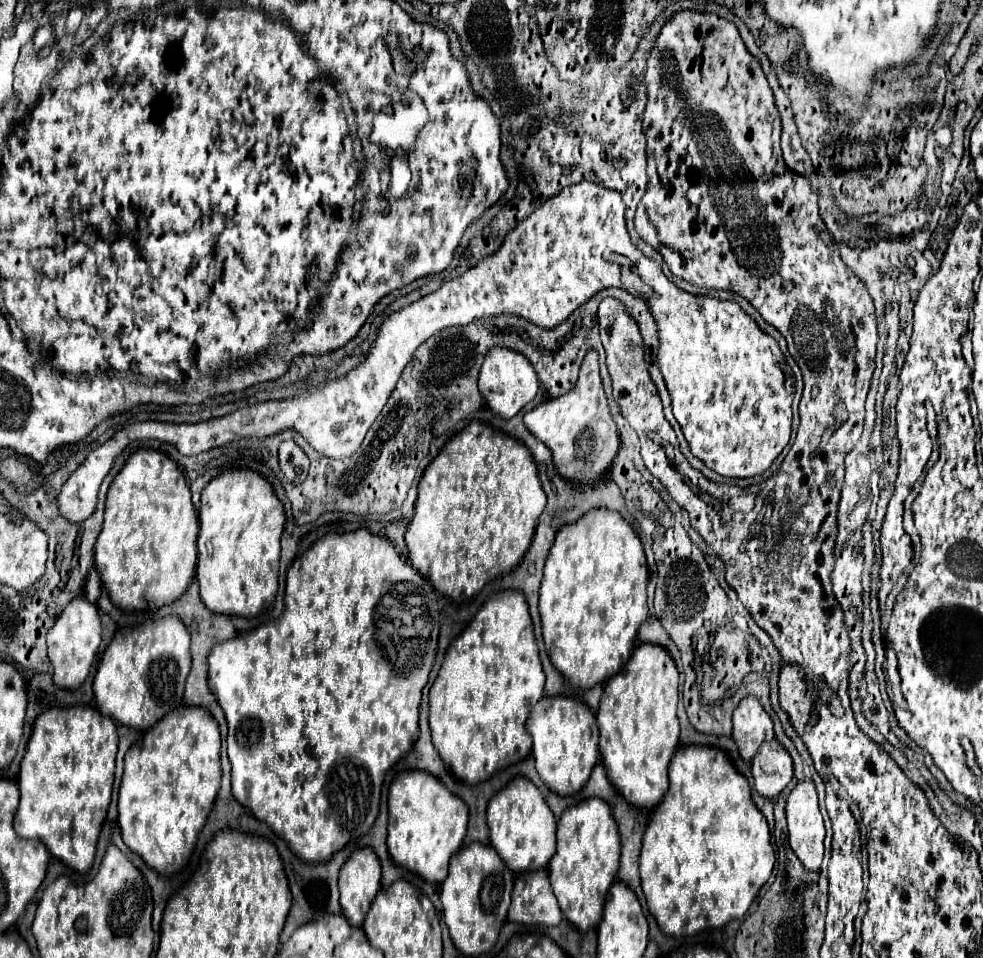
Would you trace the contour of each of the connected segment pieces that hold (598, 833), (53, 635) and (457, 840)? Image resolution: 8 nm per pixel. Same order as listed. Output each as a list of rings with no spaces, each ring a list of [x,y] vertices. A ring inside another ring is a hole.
[[[585,799],[579,805],[565,809],[561,815],[557,823],[557,853],[549,861],[547,869],[561,911],[579,929],[579,933],[597,927],[603,917],[603,901],[619,869],[619,849],[617,823],[603,799]]]
[[[75,597],[47,633],[47,651],[49,651],[49,661],[53,665],[55,685],[61,689],[81,687],[81,683],[89,675],[99,645],[101,645],[101,621],[97,605],[89,603],[85,597]]]
[[[403,771],[389,789],[387,847],[391,859],[429,883],[445,881],[449,859],[459,851],[467,833],[467,815],[467,805],[431,777],[431,773]]]

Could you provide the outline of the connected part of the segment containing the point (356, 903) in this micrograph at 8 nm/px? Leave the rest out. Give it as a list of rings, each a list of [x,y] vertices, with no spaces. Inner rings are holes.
[[[371,847],[357,849],[339,873],[341,909],[355,927],[363,925],[371,901],[381,889],[381,865]]]

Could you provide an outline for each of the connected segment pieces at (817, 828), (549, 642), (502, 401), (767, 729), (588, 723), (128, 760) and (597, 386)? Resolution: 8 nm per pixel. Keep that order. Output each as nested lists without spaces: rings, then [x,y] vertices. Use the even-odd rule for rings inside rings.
[[[811,779],[799,781],[787,797],[789,843],[807,871],[817,871],[823,861],[825,825]]]
[[[591,509],[579,521],[559,529],[545,563],[539,613],[549,659],[567,685],[575,689],[591,689],[613,677],[629,661],[637,629],[647,619],[647,581],[649,567],[643,545],[633,527],[617,511]]]
[[[493,347],[487,351],[481,371],[479,371],[479,391],[481,391],[487,407],[495,415],[499,415],[503,419],[511,419],[529,401],[535,399],[535,395],[539,391],[539,379],[537,379],[535,369],[527,361],[527,357],[523,357],[521,353],[511,351],[507,347]]]
[[[745,697],[733,711],[733,741],[739,747],[741,759],[751,763],[759,745],[773,739],[773,723],[755,697]]]
[[[565,695],[543,697],[529,713],[527,731],[533,737],[533,757],[541,781],[557,795],[577,793],[599,759],[599,729],[587,703]]]
[[[177,707],[151,727],[125,755],[125,773],[119,789],[119,827],[125,845],[159,875],[173,875],[189,863],[197,835],[203,829],[221,787],[219,725],[201,707]]]
[[[589,351],[585,355],[575,387],[569,393],[557,399],[547,399],[533,411],[525,413],[525,425],[551,449],[553,465],[561,479],[577,485],[591,485],[609,473],[609,467],[621,447],[621,439],[599,377],[597,351]]]

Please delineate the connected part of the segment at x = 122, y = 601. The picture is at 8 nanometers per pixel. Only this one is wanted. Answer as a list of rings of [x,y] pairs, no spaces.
[[[139,449],[127,459],[125,467],[109,487],[105,521],[95,541],[93,559],[101,583],[107,587],[113,605],[121,611],[131,613],[159,609],[163,605],[171,605],[187,591],[197,567],[197,511],[191,503],[189,483],[173,459],[153,449]]]

